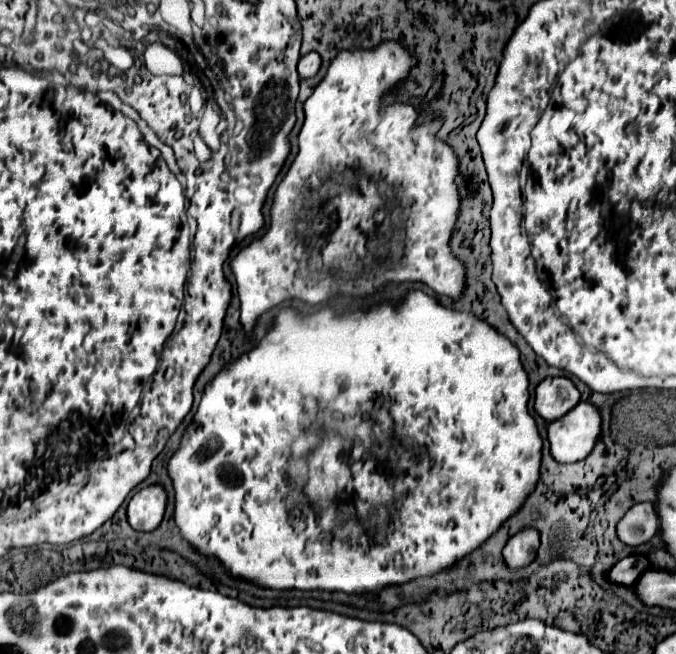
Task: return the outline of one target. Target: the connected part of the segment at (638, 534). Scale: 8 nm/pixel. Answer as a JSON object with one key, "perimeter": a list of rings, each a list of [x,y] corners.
{"perimeter":[[[647,502],[635,504],[625,512],[625,516],[617,524],[617,536],[621,542],[629,546],[645,544],[659,528],[659,520],[655,508]]]}

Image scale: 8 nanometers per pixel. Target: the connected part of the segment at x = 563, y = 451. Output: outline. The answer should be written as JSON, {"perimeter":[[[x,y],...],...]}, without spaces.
{"perimeter":[[[579,402],[563,418],[547,424],[551,456],[561,464],[583,460],[599,436],[599,412],[587,402]]]}

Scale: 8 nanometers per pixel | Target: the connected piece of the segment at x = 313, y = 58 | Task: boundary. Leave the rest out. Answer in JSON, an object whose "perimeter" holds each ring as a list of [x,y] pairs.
{"perimeter":[[[309,52],[305,54],[299,64],[297,64],[297,72],[301,78],[313,78],[313,74],[317,74],[321,66],[321,60],[319,60],[319,54],[317,52]]]}

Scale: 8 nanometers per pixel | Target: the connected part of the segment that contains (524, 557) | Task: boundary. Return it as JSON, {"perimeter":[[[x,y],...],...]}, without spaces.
{"perimeter":[[[523,528],[509,538],[507,546],[503,548],[503,558],[511,568],[523,568],[533,562],[539,544],[539,530]]]}

